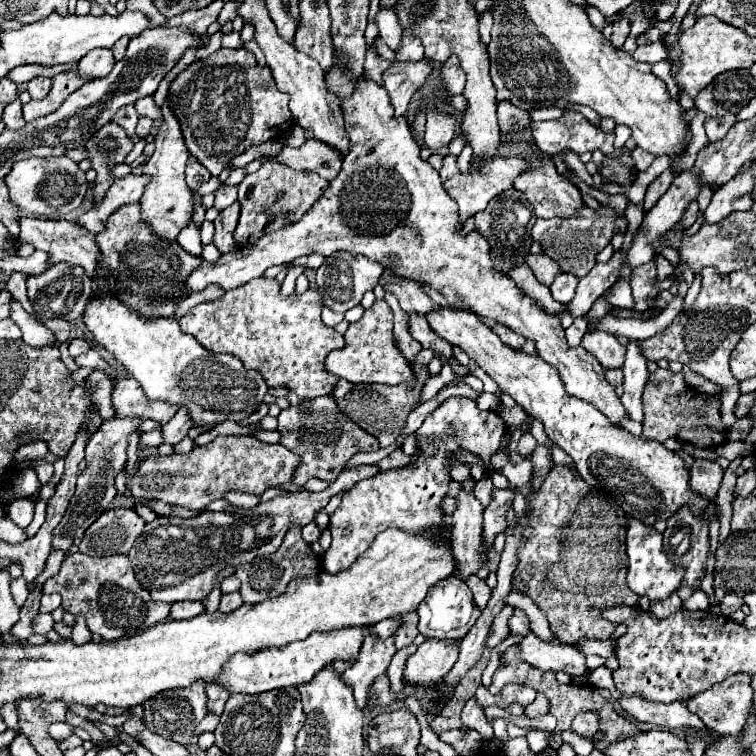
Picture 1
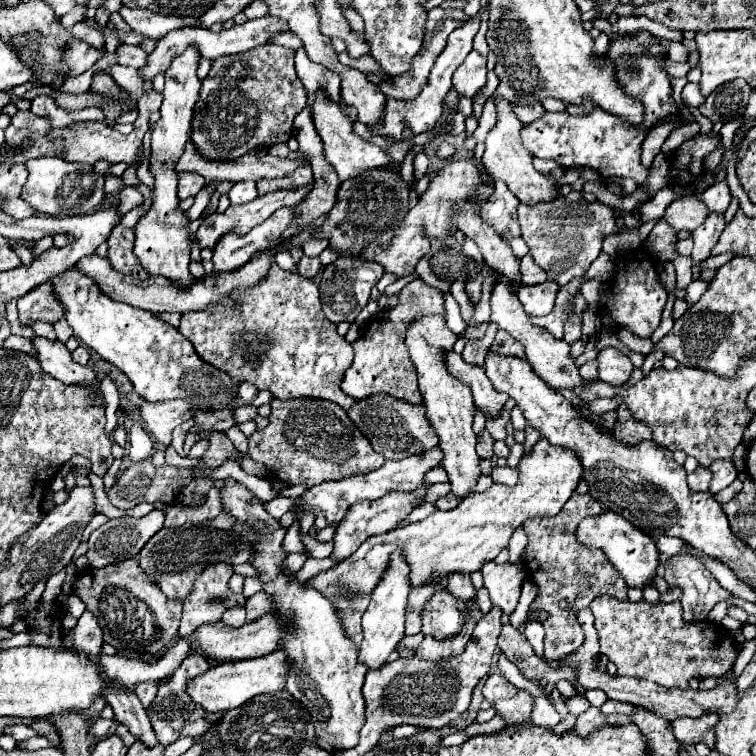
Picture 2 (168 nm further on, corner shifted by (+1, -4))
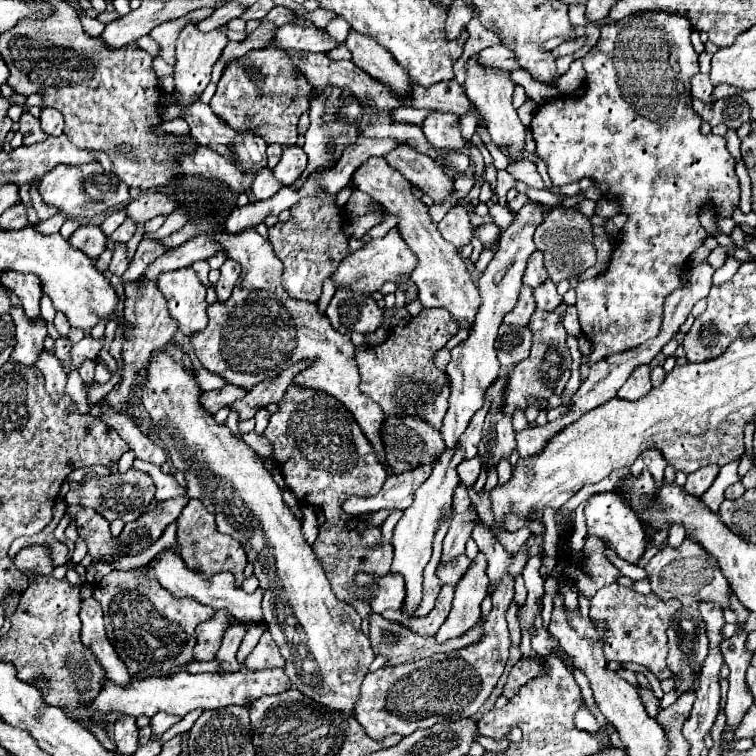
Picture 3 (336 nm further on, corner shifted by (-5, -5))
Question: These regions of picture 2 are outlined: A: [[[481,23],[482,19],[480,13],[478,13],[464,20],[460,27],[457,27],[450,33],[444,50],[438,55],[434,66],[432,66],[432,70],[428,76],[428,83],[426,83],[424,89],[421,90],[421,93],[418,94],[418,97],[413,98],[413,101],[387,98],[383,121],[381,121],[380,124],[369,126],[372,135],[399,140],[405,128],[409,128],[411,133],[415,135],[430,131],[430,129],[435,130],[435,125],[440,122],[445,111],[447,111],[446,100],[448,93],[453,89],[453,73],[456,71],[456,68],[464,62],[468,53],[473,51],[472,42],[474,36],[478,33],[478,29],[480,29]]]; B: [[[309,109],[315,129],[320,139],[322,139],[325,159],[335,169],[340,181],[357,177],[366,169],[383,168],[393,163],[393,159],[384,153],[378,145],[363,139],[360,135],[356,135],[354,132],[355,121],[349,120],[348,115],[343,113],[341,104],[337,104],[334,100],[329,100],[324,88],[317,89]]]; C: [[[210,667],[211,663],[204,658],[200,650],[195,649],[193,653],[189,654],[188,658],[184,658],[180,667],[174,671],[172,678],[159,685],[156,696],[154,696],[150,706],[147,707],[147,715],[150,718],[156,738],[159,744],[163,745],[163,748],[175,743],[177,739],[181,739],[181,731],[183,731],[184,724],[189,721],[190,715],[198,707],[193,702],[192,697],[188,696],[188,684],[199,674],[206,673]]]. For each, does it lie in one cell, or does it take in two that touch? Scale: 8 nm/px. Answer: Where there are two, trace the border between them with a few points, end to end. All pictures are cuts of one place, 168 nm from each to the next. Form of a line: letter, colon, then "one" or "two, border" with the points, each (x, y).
A: one
B: one
C: one

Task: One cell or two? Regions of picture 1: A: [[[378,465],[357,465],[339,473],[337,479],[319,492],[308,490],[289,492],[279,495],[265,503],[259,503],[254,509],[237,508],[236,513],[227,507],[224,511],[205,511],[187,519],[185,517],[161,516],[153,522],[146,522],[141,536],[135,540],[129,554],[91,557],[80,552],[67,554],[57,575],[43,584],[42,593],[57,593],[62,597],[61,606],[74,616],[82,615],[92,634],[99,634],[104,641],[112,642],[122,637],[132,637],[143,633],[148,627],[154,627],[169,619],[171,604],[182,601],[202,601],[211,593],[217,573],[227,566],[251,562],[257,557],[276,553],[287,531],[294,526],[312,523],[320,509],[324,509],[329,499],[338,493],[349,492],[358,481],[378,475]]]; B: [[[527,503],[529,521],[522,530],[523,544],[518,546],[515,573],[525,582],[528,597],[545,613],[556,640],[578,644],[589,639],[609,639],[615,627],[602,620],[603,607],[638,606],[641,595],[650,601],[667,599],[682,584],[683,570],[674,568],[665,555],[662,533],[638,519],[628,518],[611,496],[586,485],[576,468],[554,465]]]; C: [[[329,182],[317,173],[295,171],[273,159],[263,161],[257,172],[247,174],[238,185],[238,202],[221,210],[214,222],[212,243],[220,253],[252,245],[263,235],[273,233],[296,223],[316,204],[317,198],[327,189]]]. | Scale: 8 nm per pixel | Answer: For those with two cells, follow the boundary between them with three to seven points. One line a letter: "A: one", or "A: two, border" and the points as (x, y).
A: two, border (128, 554), (135, 578), (153, 599), (163, 600), (170, 604)
B: two, border (628, 518), (625, 521), (625, 582), (635, 593), (640, 595)
C: two, border (238, 201), (239, 216), (233, 232), (234, 241), (238, 247)

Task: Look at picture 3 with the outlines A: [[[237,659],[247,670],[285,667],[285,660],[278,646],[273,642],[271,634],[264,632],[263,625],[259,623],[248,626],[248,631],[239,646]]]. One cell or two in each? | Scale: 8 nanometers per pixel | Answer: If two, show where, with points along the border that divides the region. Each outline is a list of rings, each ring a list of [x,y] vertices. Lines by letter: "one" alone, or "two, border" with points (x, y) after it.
A: two, border (263, 631), (254, 647), (243, 662)

